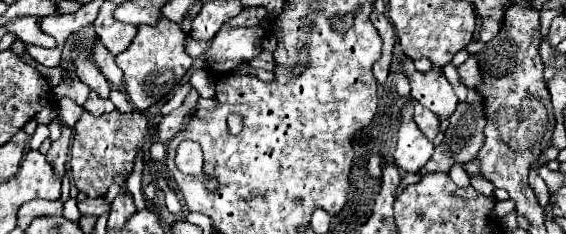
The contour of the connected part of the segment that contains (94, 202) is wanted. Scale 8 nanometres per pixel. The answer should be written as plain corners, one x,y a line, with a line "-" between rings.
100,197
100,199
86,199
86,201
78,203
78,209
80,209
82,215
94,215
94,217
100,217
100,215
110,213
112,203
108,203
104,197

